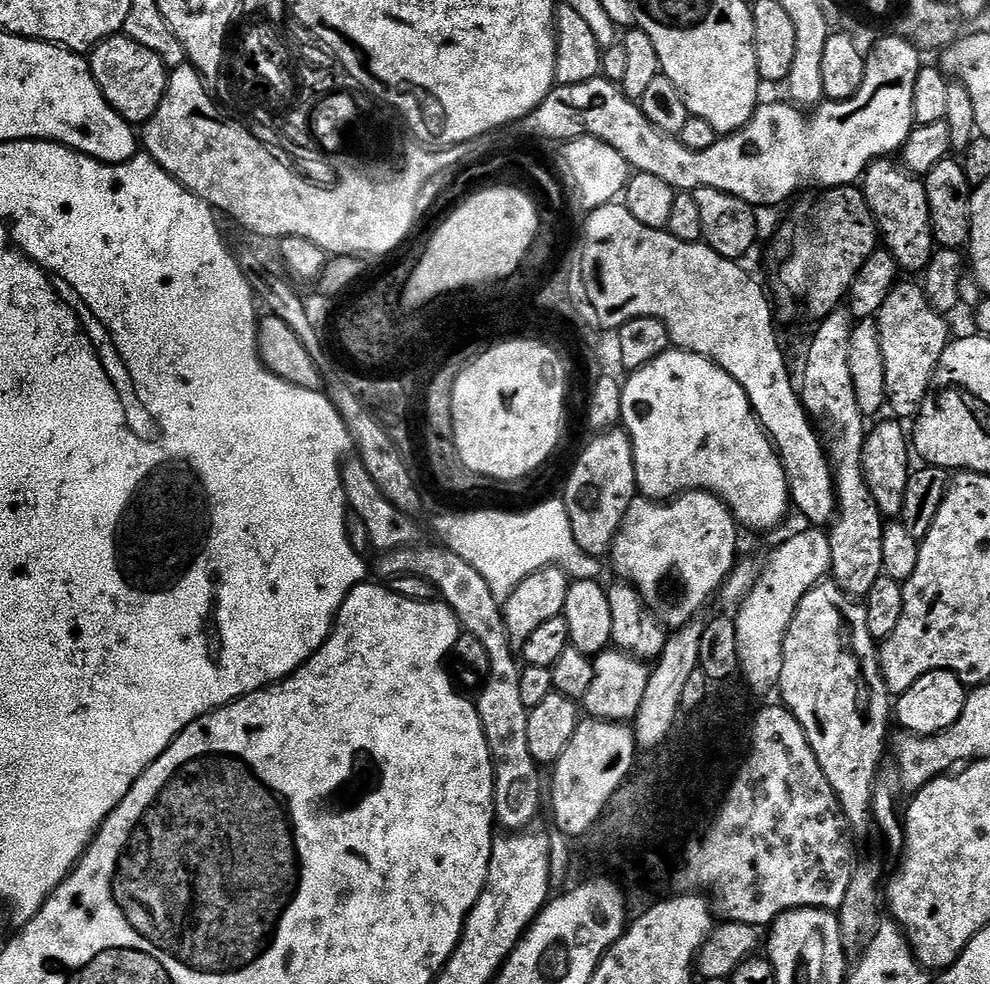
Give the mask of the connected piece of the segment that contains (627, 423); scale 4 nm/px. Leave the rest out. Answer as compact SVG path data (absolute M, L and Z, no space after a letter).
M669 350L662 353L654 362L646 366L635 369L623 381L622 390L622 414L620 415L620 424L625 432L628 433L632 449L634 450L634 470L636 471L636 487L641 497L649 500L667 500L675 498L682 492L710 492L717 496L721 502L732 511L732 517L736 519L737 525L753 528L760 532L763 528L776 528L790 513L790 501L788 498L788 483L786 482L786 470L782 470L780 455L772 445L772 439L768 436L768 431L763 427L757 416L755 409L752 408L750 398L742 386L726 370L722 370L713 360L707 356L699 356L693 352L683 350Z

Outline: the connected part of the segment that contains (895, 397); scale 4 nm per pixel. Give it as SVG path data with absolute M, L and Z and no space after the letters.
M897 283L890 290L886 302L880 307L878 323L880 326L880 337L882 338L882 362L886 366L886 394L888 395L887 407L892 408L891 415L896 418L915 417L920 410L920 403L926 398L930 382L934 378L934 370L950 342L948 336L948 324L945 313L939 312L932 305L923 287L919 283L904 284Z

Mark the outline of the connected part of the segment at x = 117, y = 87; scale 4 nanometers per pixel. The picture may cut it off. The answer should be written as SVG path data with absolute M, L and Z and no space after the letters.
M117 34L106 38L90 52L92 73L110 106L133 126L143 126L158 110L168 89L170 70L146 46L138 46L130 37Z

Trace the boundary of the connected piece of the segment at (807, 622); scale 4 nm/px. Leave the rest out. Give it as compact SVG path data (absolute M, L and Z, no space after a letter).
M825 578L815 584L806 594L806 598L798 602L798 610L790 622L790 630L784 643L779 692L783 707L789 708L794 718L798 718L814 750L814 758L818 758L818 766L822 766L826 782L830 782L830 790L834 790L846 814L853 841L857 845L866 843L872 832L874 836L872 803L876 797L876 775L880 772L880 759L883 758L884 752L886 756L886 741L890 736L888 716L890 720L894 704L880 673L878 644L872 639L866 626L864 605L857 597L848 596L843 592L831 578Z

